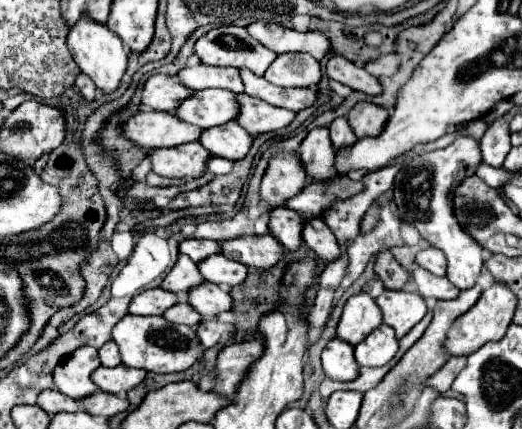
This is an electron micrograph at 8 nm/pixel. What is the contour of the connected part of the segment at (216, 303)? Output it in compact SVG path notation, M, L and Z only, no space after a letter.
M205 281L201 287L195 287L189 291L189 303L205 317L205 319L215 319L223 311L233 309L233 299L227 289L221 289L215 283Z

